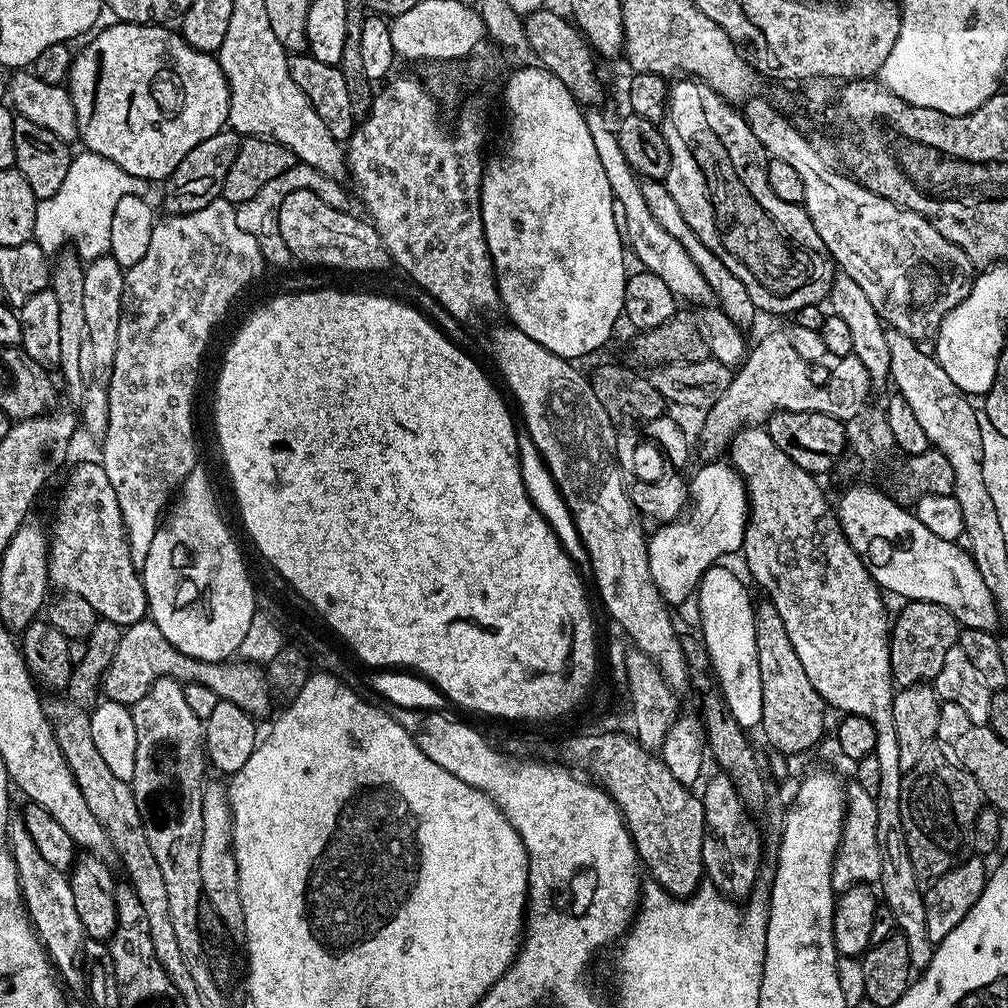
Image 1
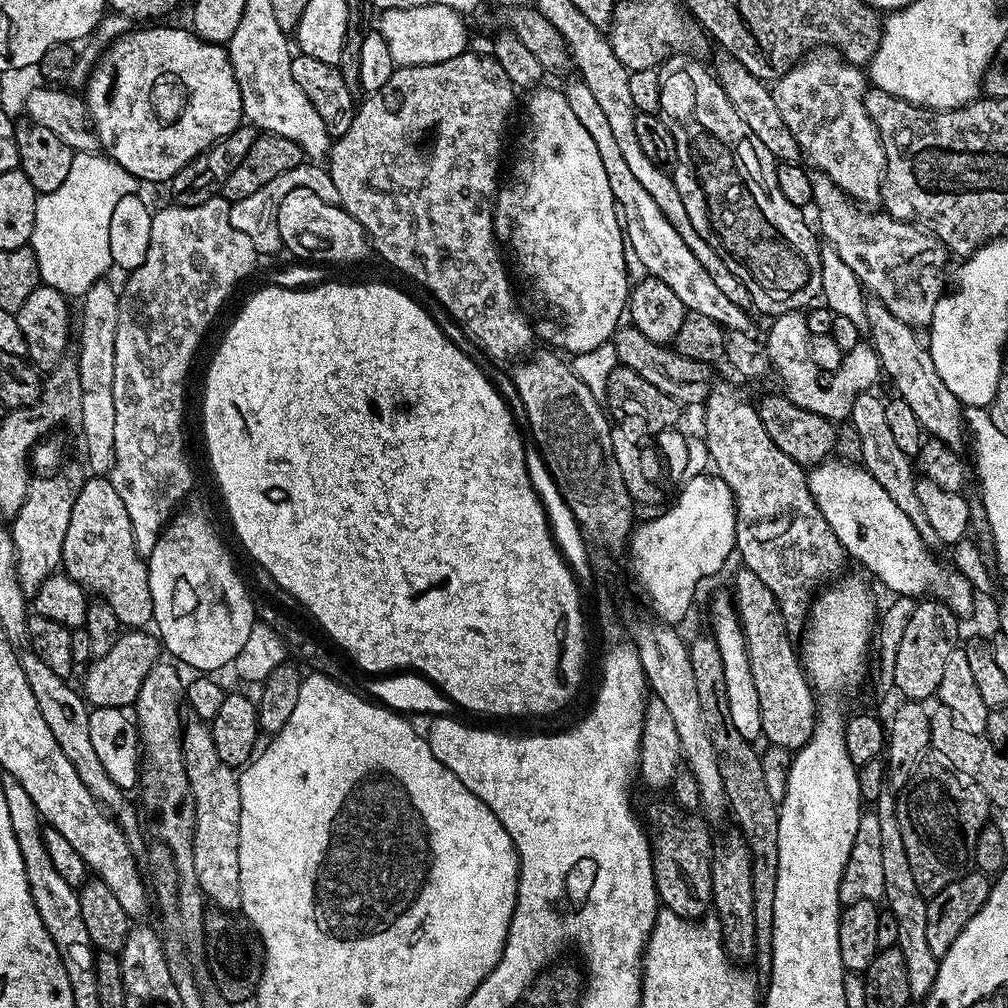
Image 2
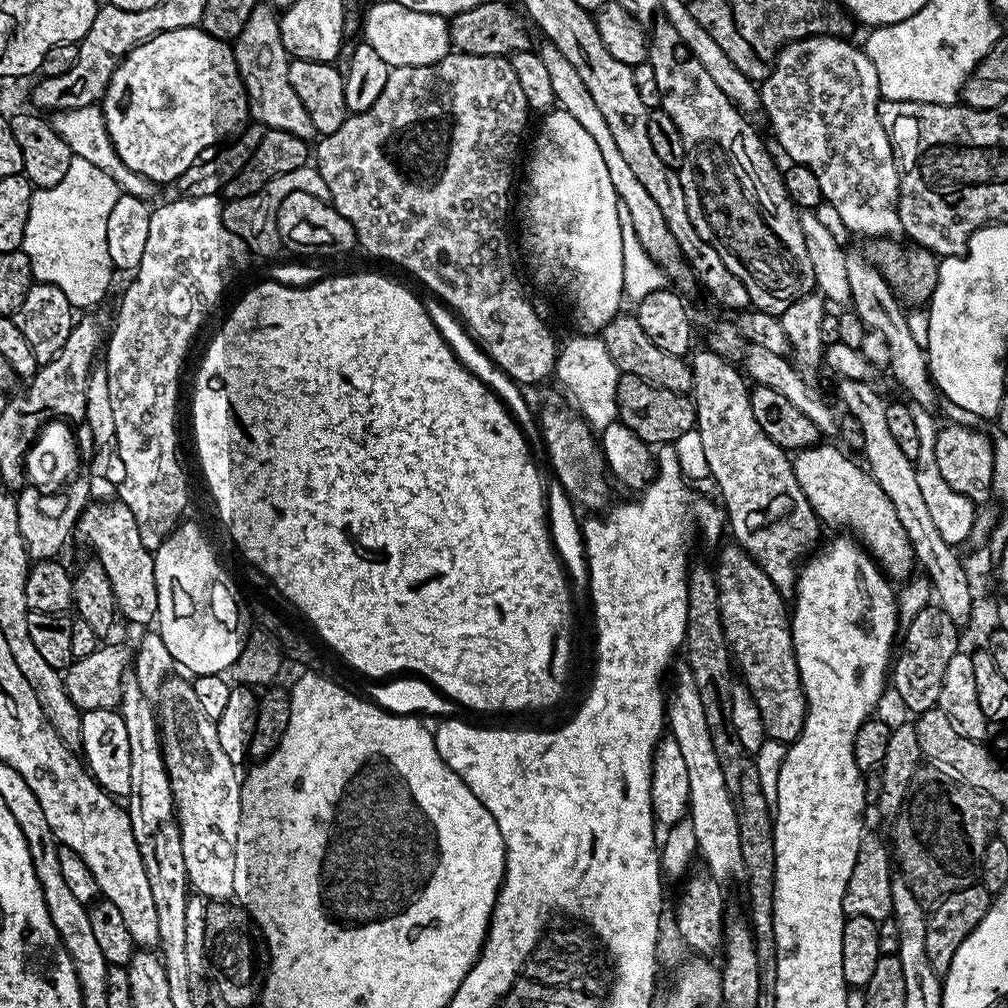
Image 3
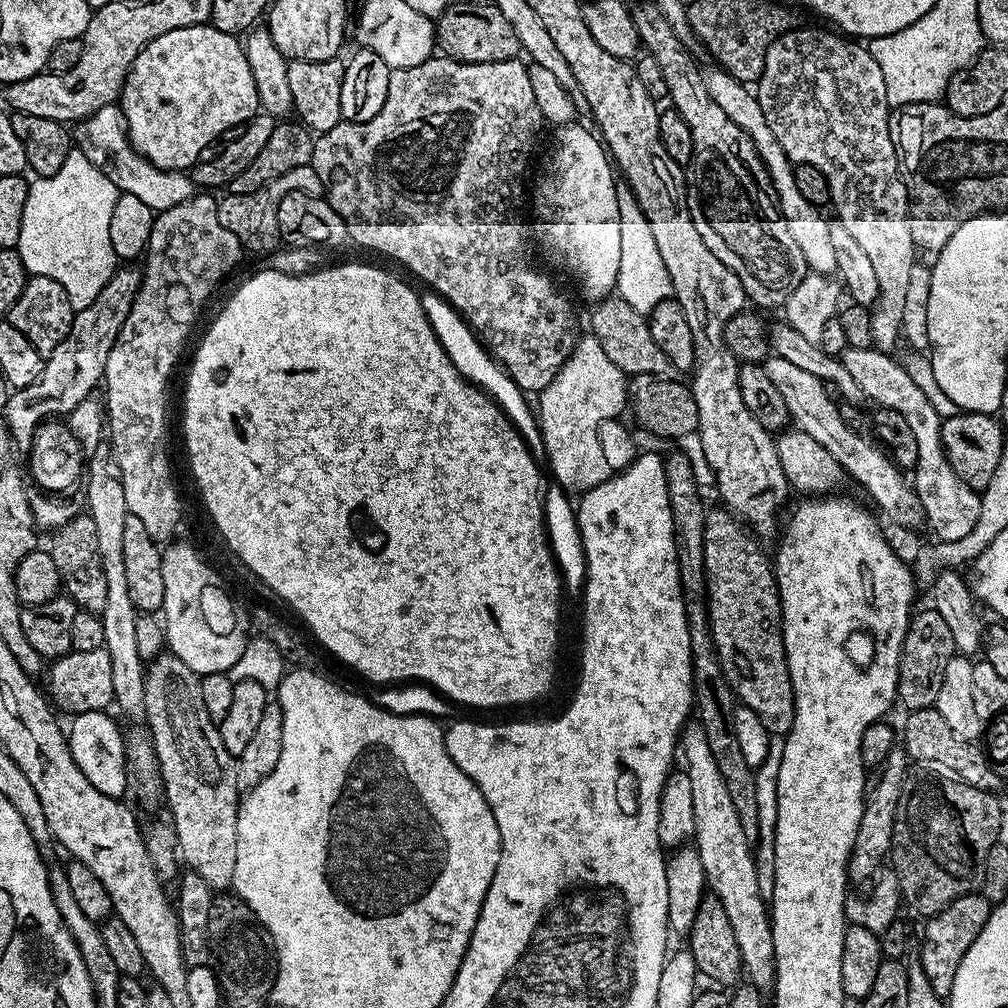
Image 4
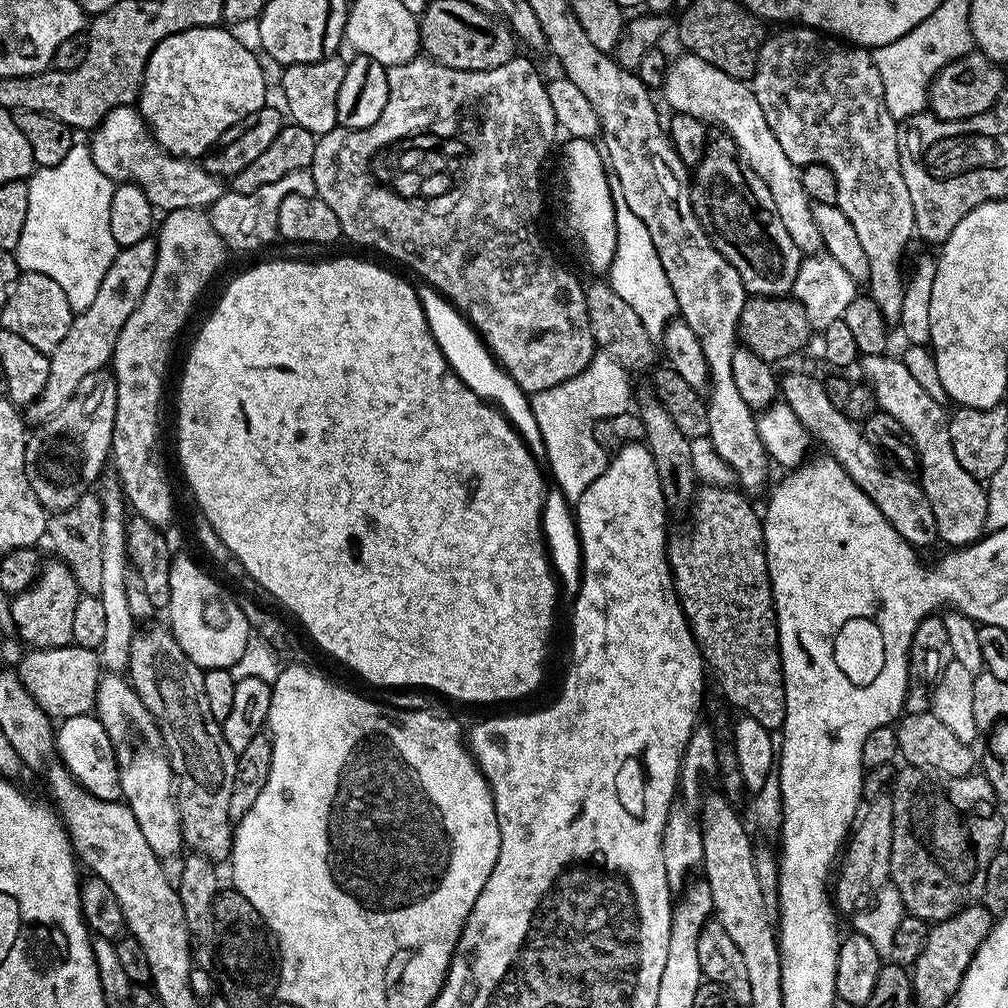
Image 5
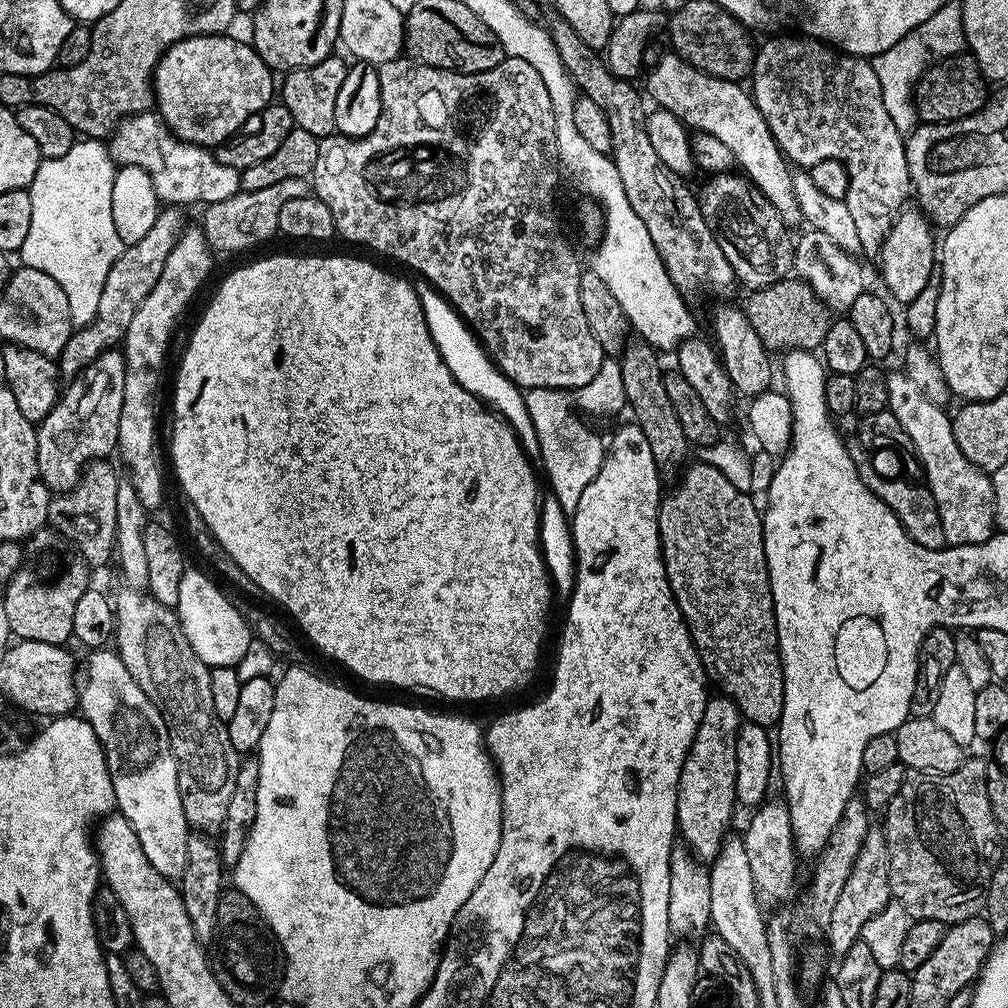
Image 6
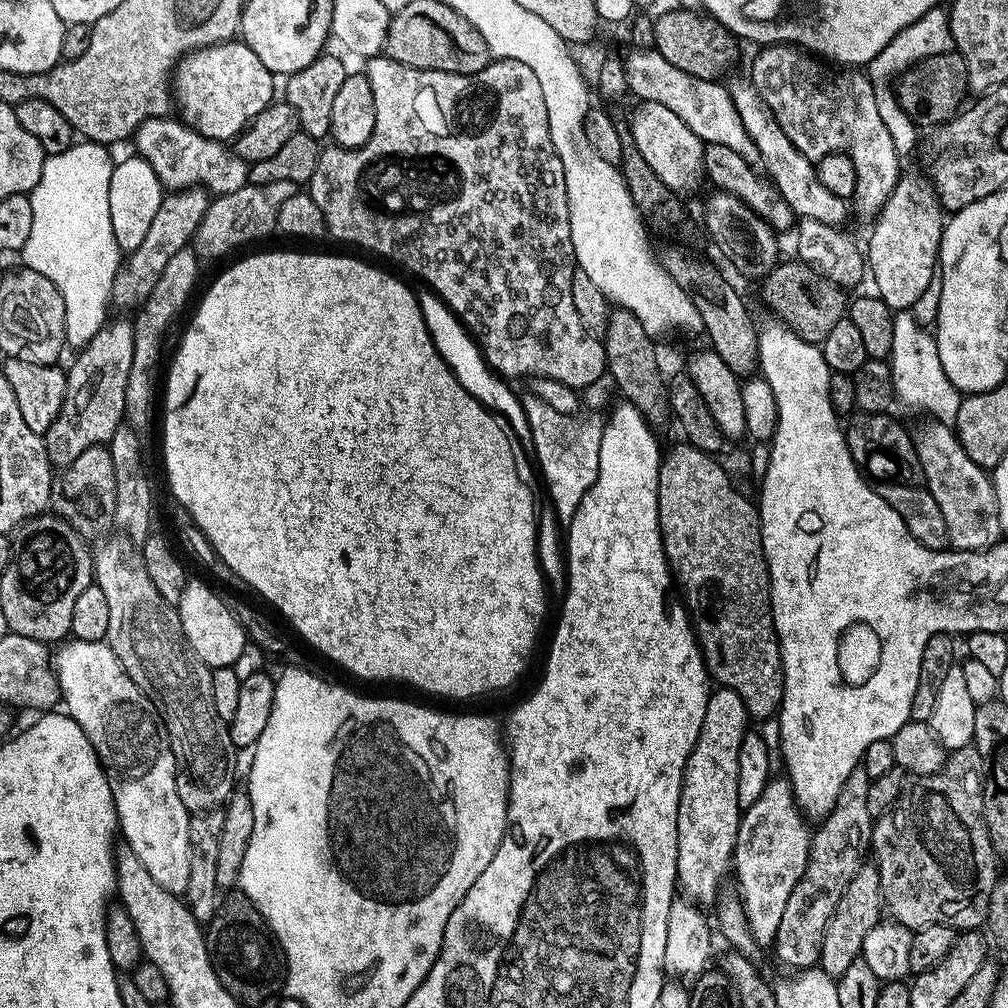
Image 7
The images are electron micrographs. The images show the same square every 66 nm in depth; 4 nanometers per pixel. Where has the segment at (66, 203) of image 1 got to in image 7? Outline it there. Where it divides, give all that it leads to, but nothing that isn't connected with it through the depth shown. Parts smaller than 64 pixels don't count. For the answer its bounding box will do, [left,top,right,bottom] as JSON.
[18,142,122,350]

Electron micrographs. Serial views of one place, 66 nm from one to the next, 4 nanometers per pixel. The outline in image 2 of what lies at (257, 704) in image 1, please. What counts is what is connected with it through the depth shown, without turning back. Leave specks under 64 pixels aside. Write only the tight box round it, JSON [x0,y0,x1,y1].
[82,630,162,710]

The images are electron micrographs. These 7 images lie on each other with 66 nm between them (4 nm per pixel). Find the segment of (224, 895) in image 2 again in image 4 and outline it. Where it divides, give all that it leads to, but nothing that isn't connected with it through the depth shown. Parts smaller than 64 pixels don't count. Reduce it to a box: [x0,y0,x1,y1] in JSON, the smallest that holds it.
[144,650,242,890]

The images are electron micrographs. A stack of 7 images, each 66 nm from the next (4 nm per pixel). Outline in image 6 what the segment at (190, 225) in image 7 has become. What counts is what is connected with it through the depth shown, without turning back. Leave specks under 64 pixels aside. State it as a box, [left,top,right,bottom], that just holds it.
[58,206,186,377]

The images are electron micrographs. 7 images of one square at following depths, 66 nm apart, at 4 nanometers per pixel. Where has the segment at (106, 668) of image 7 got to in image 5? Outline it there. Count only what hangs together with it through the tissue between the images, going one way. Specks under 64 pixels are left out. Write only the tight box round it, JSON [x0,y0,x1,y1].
[94,674,184,858]

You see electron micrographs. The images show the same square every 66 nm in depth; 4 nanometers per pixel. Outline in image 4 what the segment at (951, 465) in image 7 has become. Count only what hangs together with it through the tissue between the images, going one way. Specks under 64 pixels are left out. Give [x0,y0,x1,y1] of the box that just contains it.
[842,347,980,542]

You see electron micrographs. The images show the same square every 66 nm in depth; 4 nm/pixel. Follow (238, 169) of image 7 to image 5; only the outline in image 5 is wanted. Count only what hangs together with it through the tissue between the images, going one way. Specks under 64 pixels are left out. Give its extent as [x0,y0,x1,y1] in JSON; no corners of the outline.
[90,104,226,214]

